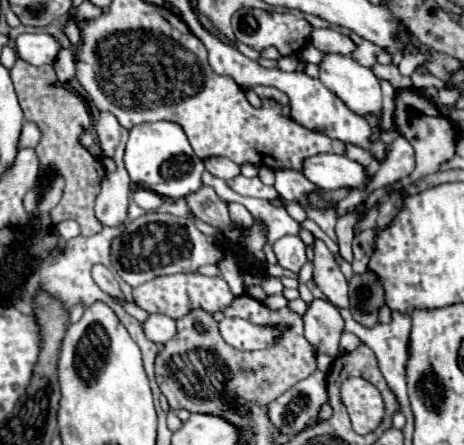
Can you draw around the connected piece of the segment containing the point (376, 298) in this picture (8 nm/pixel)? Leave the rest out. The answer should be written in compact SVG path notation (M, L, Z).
M374 271L354 273L348 281L348 299L350 299L350 313L356 323L364 327L378 325L378 313L380 307L386 305L384 299L384 287Z

